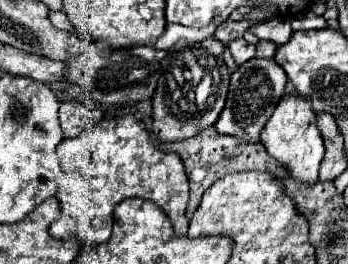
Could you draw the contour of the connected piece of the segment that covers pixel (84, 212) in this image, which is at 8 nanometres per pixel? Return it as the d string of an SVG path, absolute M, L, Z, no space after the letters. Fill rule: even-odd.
M133 114L101 120L75 138L65 138L57 146L63 178L57 184L61 216L49 228L53 238L79 236L87 244L107 242L111 236L113 208L125 198L143 198L165 210L175 234L185 236L189 220L185 216L189 200L189 180L179 154L163 152L151 142L149 130Z

